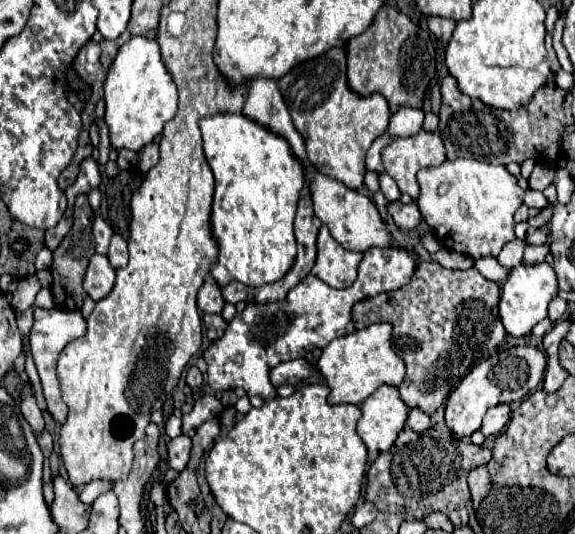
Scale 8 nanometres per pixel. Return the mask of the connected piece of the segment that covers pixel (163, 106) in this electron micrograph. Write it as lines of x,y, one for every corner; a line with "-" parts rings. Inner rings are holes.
133,36
121,46
105,78
105,104
103,120
109,126
111,160
117,160
117,152
121,148
139,152
151,144
157,134
161,134
165,122
177,112
177,88
167,72
157,40

